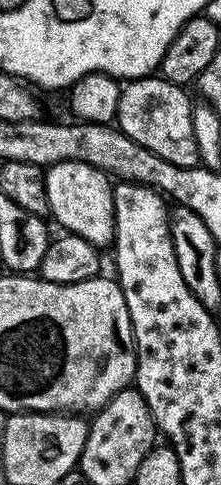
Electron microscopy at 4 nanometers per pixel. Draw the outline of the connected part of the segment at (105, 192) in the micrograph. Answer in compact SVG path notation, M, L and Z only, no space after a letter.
M75 159L56 163L44 172L46 197L51 218L61 223L69 235L77 235L90 241L98 249L111 244L116 237L114 217L113 180L103 171Z

